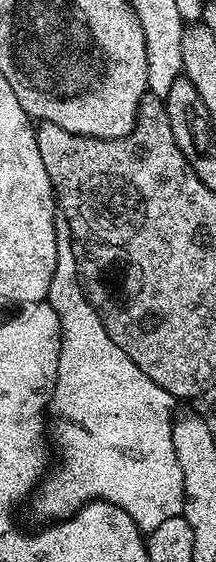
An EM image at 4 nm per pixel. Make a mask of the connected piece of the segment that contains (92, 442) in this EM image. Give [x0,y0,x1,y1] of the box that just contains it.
[33,214,182,534]

